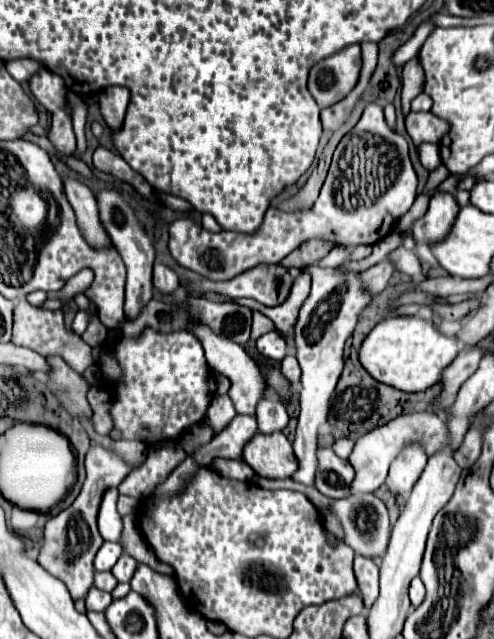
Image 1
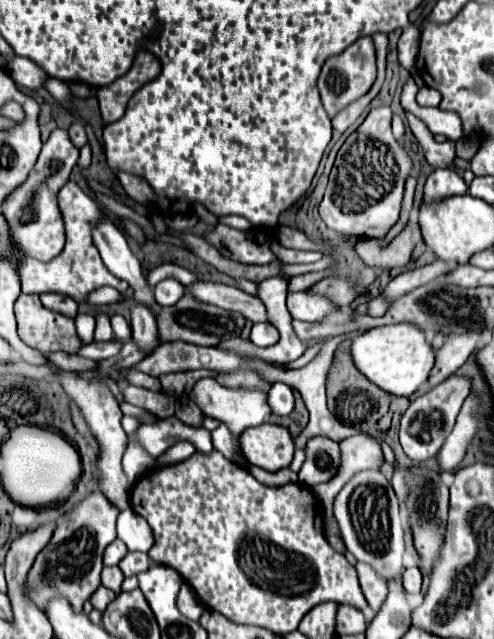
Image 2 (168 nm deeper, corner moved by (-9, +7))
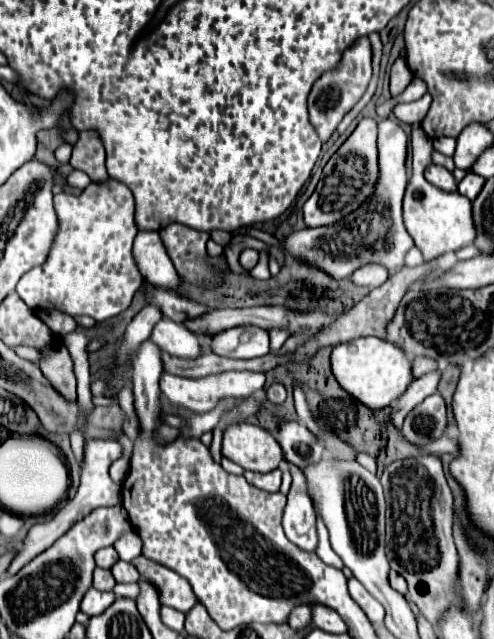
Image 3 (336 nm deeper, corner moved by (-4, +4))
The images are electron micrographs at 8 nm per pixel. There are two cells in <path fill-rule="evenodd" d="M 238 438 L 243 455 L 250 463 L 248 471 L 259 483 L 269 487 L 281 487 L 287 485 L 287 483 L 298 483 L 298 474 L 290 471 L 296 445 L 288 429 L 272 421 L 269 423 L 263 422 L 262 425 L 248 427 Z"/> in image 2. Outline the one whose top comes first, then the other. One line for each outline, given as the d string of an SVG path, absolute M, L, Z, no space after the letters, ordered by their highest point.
M272 421L263 422L262 425L248 427L238 438L250 466L271 472L290 468L296 445L291 432L284 426Z
M249 466L248 471L259 483L269 487L281 487L282 485L287 485L287 483L298 483L298 474L290 471L290 468L271 472L265 471L261 467Z

